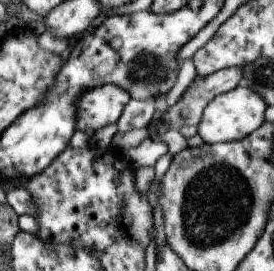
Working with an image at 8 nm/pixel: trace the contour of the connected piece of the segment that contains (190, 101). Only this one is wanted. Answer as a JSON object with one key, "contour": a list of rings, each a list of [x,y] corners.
{"contour":[[[240,67],[220,69],[203,77],[194,77],[178,100],[171,107],[163,108],[162,115],[152,123],[152,132],[157,133],[158,124],[174,130],[197,125],[204,107],[215,96],[236,87],[240,77]]]}

